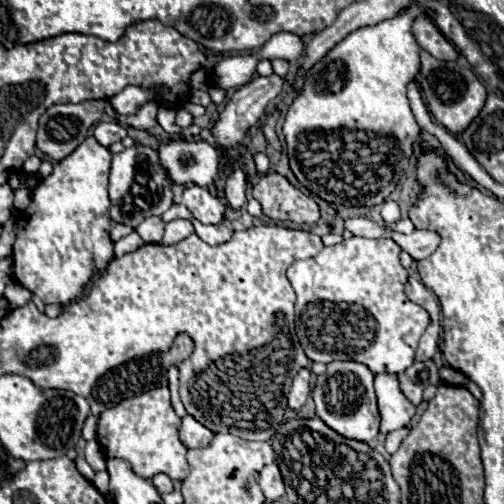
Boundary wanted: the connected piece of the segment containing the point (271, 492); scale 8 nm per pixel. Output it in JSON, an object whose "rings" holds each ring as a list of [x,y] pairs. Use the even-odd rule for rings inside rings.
{"rings":[[[268,464],[266,468],[262,468],[260,486],[262,486],[262,492],[268,502],[280,500],[284,496],[284,480],[282,480],[282,474],[276,464]]]}

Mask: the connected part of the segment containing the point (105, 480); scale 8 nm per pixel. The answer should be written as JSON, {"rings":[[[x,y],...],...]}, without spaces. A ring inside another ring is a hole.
{"rings":[[[106,470],[97,472],[93,479],[94,486],[104,495],[109,491],[109,474]]]}

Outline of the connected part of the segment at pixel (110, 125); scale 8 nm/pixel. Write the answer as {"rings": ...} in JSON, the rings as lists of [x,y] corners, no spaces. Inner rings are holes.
{"rings":[[[100,122],[94,128],[94,138],[102,144],[102,146],[110,146],[112,142],[118,142],[126,136],[126,128],[120,126],[118,122]]]}

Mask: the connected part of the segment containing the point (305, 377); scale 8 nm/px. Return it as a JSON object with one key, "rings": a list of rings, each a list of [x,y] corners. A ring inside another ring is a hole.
{"rings":[[[300,370],[300,374],[294,378],[292,382],[292,388],[290,388],[290,394],[288,394],[288,406],[290,410],[300,410],[308,396],[310,396],[310,370]]]}

